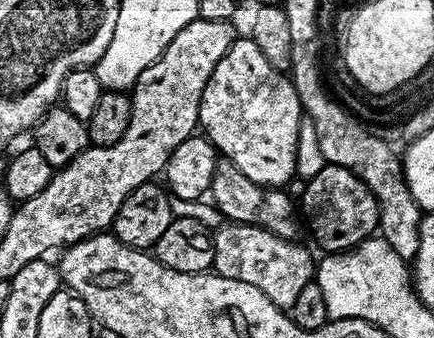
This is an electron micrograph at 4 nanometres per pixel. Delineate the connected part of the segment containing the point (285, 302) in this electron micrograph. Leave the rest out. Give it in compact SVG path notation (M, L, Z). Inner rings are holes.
M222 223L218 230L216 228L213 230L212 236L214 239L213 272L228 279L241 279L244 283L252 283L252 287L264 291L264 295L268 295L268 299L272 299L272 303L276 303L283 311L290 310L299 298L300 291L308 287L310 281L315 280L316 257L313 257L304 246L297 245L299 243L297 240L278 237L272 231L262 229L258 225L237 223Z

